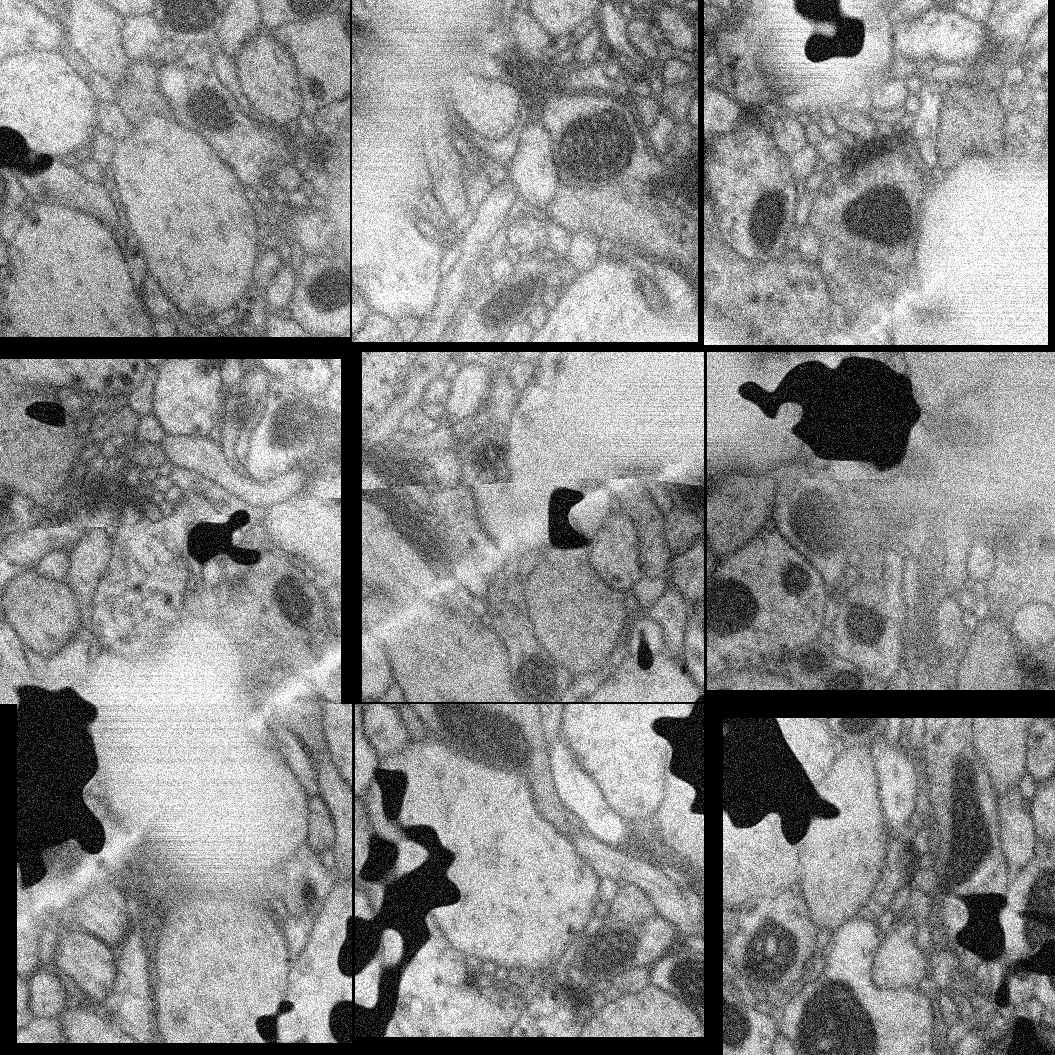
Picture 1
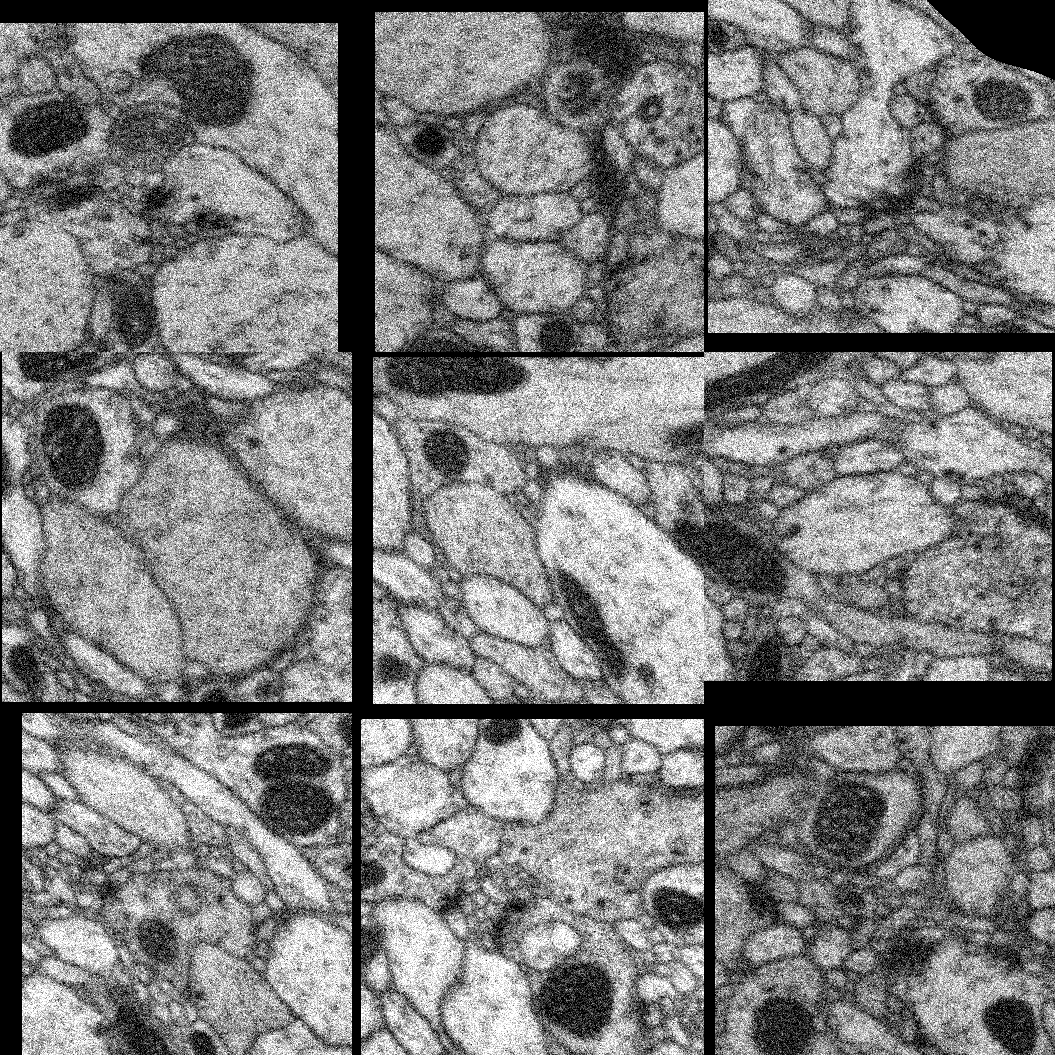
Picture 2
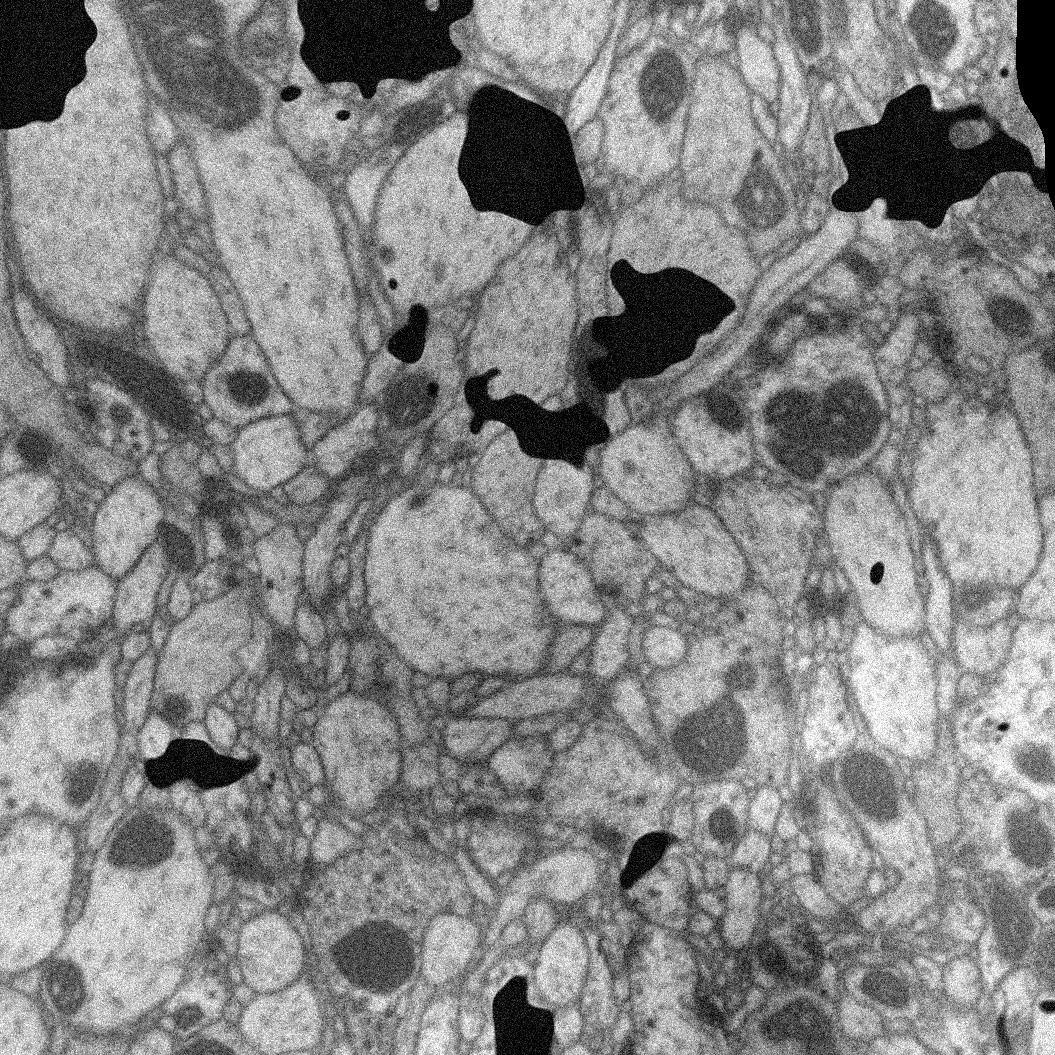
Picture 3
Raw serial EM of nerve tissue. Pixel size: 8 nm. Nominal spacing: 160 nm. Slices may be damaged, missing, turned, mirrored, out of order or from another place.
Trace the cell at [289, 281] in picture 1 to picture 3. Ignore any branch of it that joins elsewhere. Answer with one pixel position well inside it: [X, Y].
[221, 727]

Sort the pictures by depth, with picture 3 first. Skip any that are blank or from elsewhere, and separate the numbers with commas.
3, 2, 1

